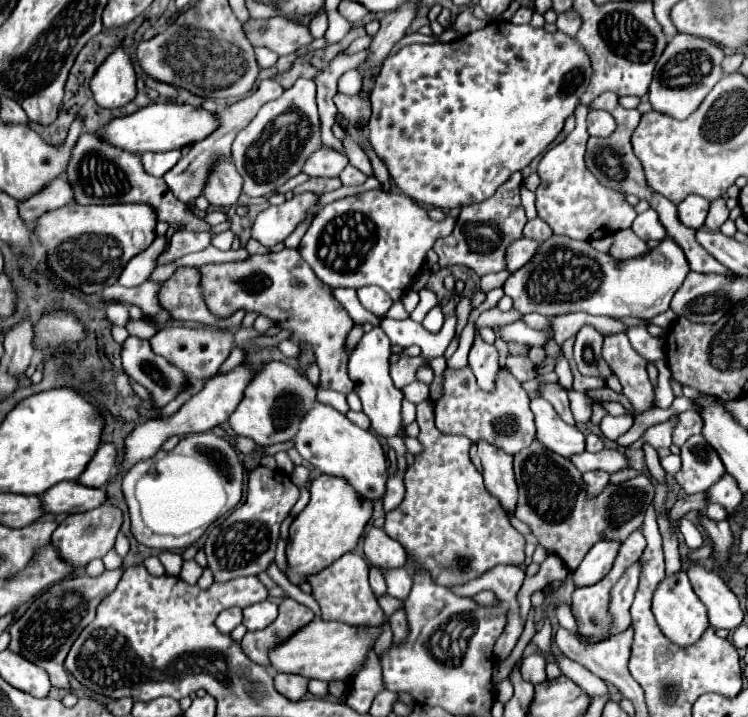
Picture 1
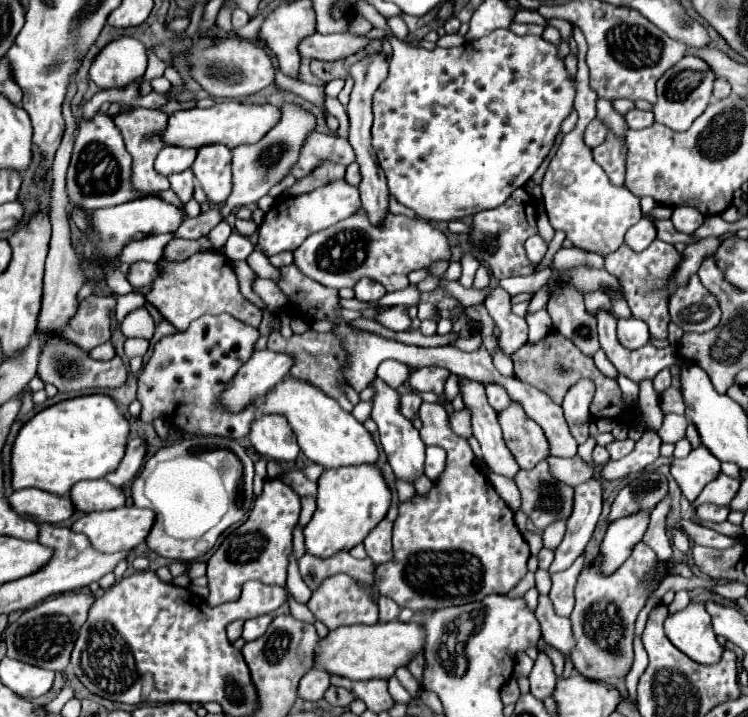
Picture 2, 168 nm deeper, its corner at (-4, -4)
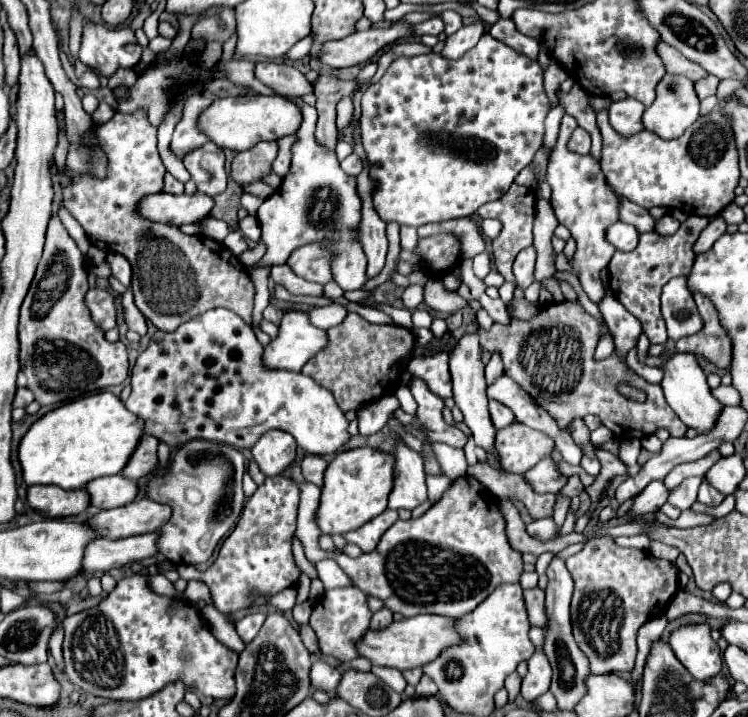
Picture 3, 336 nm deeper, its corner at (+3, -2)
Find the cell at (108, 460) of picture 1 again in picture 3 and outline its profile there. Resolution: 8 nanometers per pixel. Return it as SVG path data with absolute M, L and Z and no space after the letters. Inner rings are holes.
M145 434L143 440L139 442L137 450L133 452L129 464L123 468L123 474L133 478L133 480L139 480L139 478L151 474L157 468L157 464L159 464L159 460L157 460L157 446L159 446L157 438Z

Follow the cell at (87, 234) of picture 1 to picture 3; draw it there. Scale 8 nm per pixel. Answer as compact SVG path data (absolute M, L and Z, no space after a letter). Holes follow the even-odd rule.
M159 192L153 196L147 196L139 204L141 216L153 220L153 222L165 222L173 226L181 224L193 224L201 218L209 216L213 210L213 198L201 192L195 194L167 194Z

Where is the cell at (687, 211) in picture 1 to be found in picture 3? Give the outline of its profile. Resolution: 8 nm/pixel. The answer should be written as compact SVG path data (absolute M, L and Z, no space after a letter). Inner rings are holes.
M669 214L661 216L661 218L657 220L657 224L655 224L655 232L661 234L661 236L671 236L671 234L675 234L677 230L679 230L679 220L673 218L673 216L669 216Z

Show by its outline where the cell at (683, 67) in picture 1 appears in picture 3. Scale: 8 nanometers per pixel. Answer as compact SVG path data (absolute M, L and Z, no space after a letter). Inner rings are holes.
M665 74L655 102L643 114L645 130L659 138L679 138L699 118L699 98L689 78Z

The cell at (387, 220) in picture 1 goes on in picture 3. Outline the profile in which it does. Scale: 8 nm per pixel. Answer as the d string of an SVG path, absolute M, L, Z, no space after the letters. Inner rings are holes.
M301 246L289 256L287 264L291 266L291 270L297 276L301 276L309 282L325 284L331 280L329 258L331 258L331 252L327 252L319 246Z

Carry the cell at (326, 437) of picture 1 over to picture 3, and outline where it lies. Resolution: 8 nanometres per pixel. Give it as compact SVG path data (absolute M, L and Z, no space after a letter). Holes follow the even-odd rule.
M225 308L209 310L209 314L181 324L175 332L157 330L131 370L131 388L131 396L125 402L127 410L145 420L145 434L153 434L169 448L179 448L189 440L209 440L241 450L251 448L267 430L277 428L289 432L305 452L327 456L335 454L351 438L347 432L349 422L337 410L333 394L301 372L263 366L263 344L249 324Z

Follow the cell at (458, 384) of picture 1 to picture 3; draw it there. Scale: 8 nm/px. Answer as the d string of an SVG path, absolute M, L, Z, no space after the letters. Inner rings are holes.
M515 422L515 426L499 430L495 436L495 448L499 452L501 468L511 474L525 474L525 470L547 458L553 446L555 444L549 436L537 430L529 430L519 422Z

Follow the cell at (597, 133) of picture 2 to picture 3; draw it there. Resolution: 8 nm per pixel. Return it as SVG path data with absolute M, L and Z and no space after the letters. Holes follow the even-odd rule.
M577 128L577 130L571 134L571 138L569 138L569 142L567 142L567 148L569 148L571 152L575 152L575 154L589 154L589 148L591 148L591 138L589 138L589 134L585 134L581 128Z

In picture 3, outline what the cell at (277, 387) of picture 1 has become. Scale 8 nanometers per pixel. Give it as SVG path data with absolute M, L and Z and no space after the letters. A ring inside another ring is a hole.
M283 430L265 432L251 450L259 470L269 478L283 474L287 470L287 466L295 460L296 451L295 439L291 438L289 434L285 434Z

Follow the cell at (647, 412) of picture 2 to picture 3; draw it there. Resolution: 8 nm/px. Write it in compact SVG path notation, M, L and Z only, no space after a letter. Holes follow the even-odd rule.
M605 294L597 306L613 334L615 350L619 354L627 354L637 344L637 338L643 332L641 324L637 322L637 318L631 312L627 312L621 306L621 302L617 302L617 298L613 294Z

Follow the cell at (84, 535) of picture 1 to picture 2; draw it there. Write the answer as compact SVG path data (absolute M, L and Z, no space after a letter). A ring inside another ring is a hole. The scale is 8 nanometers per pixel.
M120 506L106 512L84 514L80 520L72 524L70 530L84 534L90 540L92 548L96 548L98 552L112 554L112 552L124 552L136 548L140 542L144 542L144 536L148 536L148 528L152 528L152 512L140 510L136 506Z

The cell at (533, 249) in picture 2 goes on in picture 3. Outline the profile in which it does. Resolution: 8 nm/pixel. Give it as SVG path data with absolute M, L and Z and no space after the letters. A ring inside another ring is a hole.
M529 246L517 254L515 264L513 264L513 274L515 274L515 284L517 288L525 290L535 278L533 278L533 268L535 268L535 248Z

